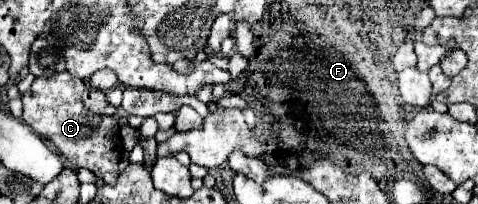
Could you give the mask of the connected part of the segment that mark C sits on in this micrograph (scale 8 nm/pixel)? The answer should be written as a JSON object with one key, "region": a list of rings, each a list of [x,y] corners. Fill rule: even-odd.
{"region":[[[54,72],[52,76],[38,76],[30,90],[22,94],[24,114],[22,120],[34,128],[42,138],[50,140],[62,156],[76,168],[86,168],[106,184],[114,184],[118,178],[118,164],[122,156],[122,144],[118,136],[118,116],[100,116],[84,108],[82,92],[84,80],[68,76],[68,72]]]}

